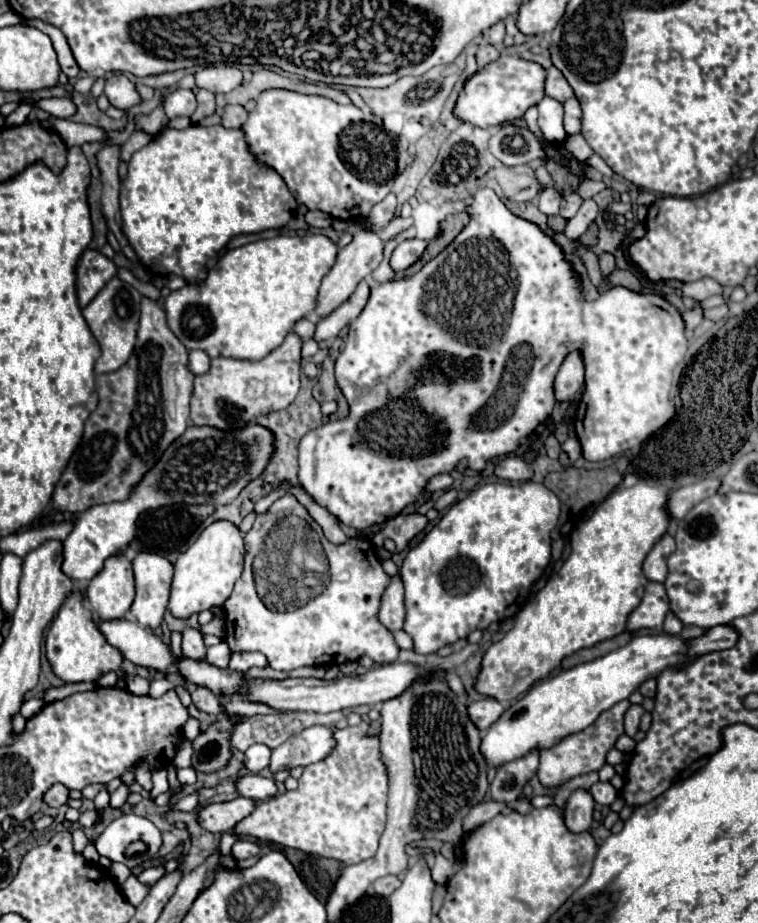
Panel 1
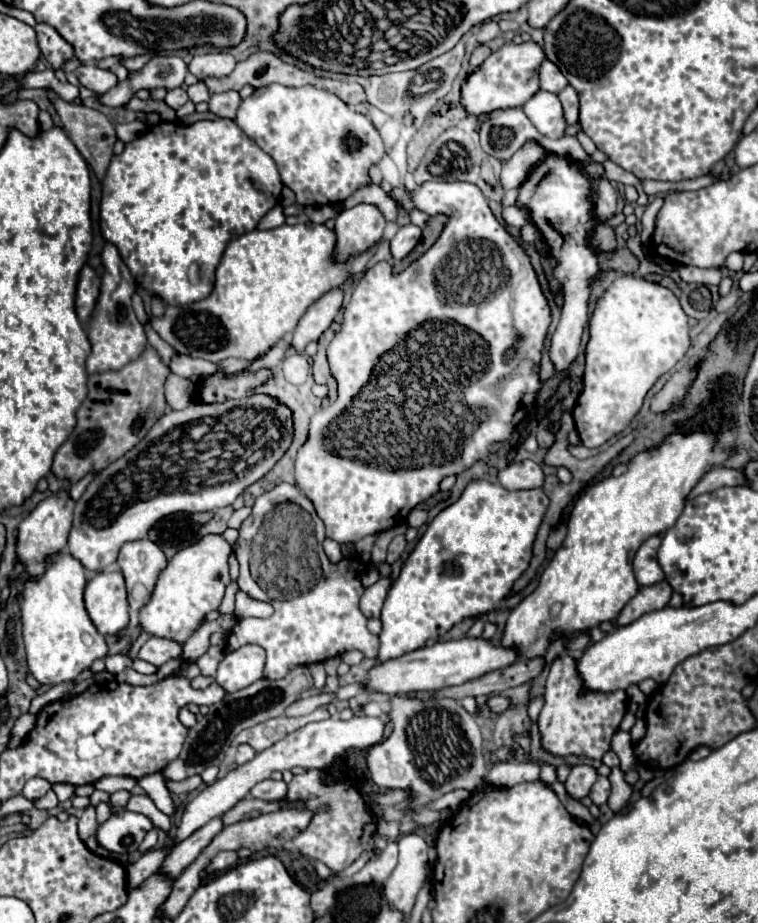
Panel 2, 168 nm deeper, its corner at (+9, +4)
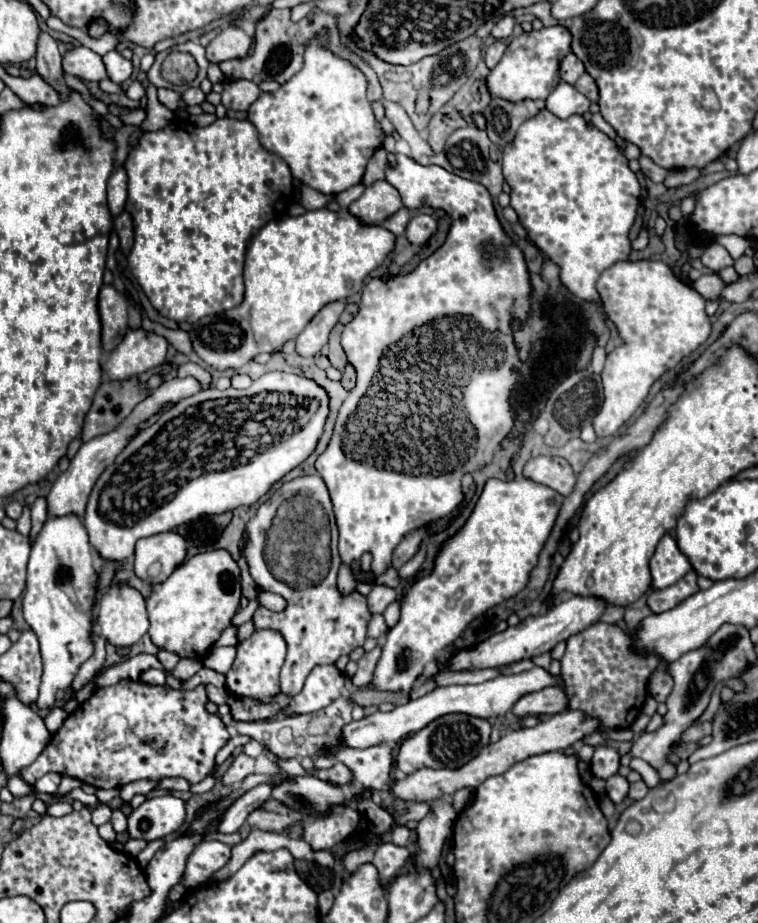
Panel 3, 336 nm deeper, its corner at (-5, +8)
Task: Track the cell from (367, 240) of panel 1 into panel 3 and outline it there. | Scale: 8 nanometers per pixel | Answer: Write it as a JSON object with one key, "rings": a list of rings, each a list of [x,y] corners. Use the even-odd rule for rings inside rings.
{"rings":[[[376,180],[364,190],[364,194],[358,200],[350,204],[350,212],[354,216],[360,216],[366,224],[380,224],[400,208],[402,200],[398,190],[386,180]]]}

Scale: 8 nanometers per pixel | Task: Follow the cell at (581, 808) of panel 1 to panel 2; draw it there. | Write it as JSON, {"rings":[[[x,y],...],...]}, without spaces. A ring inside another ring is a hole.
{"rings":[[[576,766],[576,768],[572,768],[572,772],[570,772],[570,776],[568,776],[568,780],[564,782],[564,786],[566,786],[566,792],[574,798],[574,800],[582,800],[582,798],[586,798],[588,796],[588,792],[590,792],[590,788],[592,788],[592,784],[594,784],[594,780],[596,780],[596,770],[592,768],[592,766]]]}

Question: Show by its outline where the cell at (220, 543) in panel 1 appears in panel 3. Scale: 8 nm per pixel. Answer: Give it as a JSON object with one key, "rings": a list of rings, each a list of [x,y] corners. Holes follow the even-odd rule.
{"rings":[[[226,550],[196,554],[180,564],[170,578],[158,584],[148,596],[148,636],[158,650],[174,652],[180,658],[206,658],[220,634],[232,624],[240,598],[240,568],[232,556]]]}

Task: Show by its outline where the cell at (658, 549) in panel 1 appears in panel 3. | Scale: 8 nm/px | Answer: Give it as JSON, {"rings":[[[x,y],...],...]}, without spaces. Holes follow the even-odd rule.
{"rings":[[[666,534],[650,560],[650,574],[652,574],[652,586],[656,590],[668,588],[676,584],[680,578],[684,578],[692,570],[690,560],[680,552],[676,540]]]}

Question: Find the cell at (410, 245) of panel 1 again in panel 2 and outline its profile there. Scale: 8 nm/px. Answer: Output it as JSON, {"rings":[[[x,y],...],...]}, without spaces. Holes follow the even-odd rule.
{"rings":[[[406,224],[402,226],[396,236],[390,240],[390,252],[394,260],[402,260],[404,256],[408,256],[412,252],[412,248],[418,244],[422,230],[414,224]]]}

